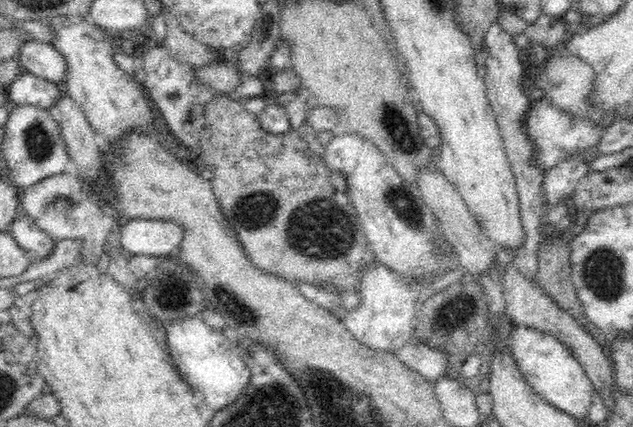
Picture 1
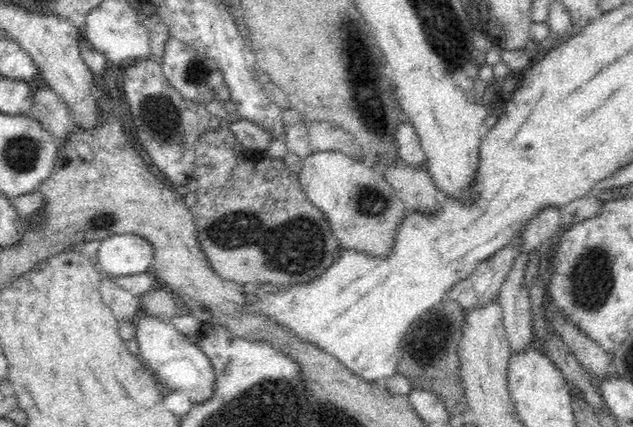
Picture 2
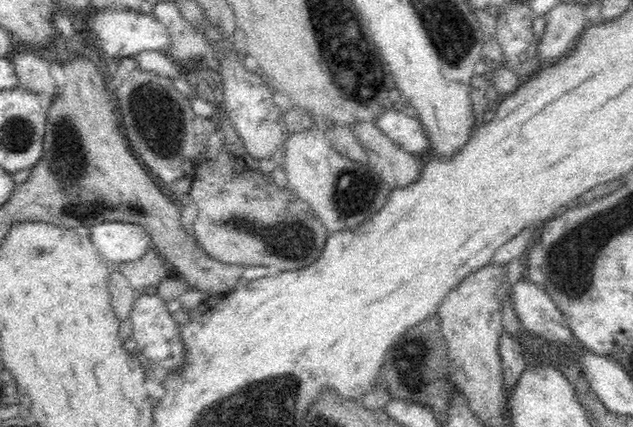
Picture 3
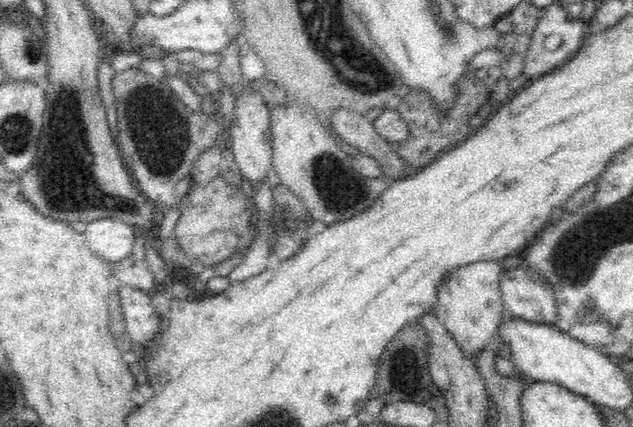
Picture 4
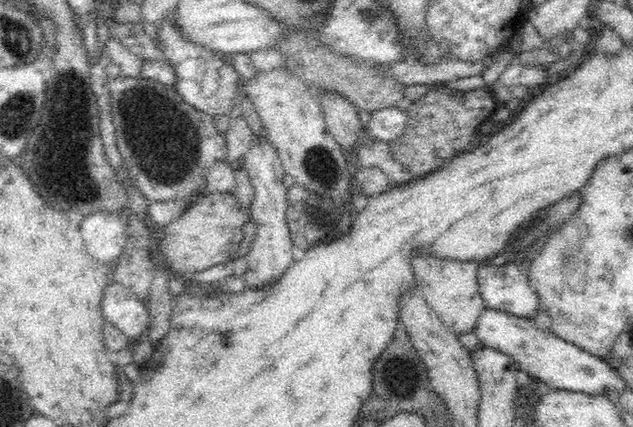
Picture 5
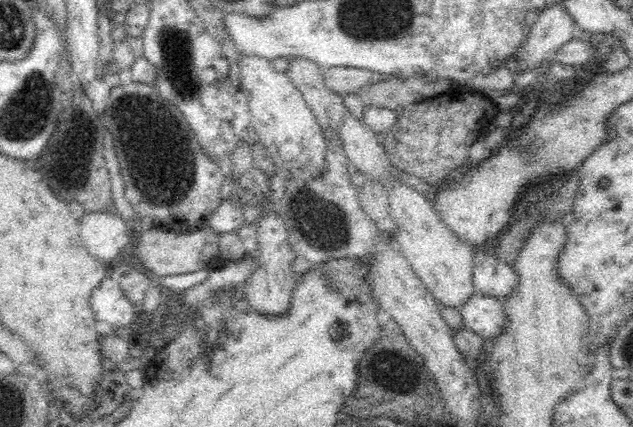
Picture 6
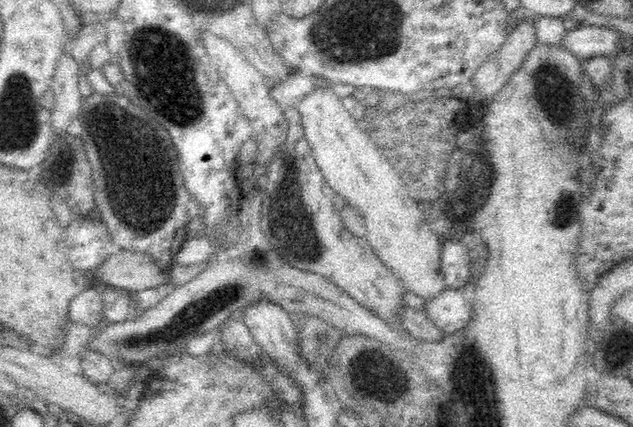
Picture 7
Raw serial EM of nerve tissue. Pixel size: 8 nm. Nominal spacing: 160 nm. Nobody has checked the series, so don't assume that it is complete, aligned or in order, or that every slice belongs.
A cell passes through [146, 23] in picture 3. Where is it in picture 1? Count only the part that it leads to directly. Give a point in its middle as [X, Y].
[120, 10]

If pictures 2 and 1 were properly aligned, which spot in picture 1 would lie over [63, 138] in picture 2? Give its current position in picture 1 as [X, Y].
[77, 122]

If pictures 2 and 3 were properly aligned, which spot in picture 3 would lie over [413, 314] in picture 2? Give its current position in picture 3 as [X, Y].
[403, 317]

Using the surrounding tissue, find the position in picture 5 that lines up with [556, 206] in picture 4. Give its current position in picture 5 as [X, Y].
[555, 209]

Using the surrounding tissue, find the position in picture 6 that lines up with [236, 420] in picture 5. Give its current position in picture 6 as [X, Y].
[237, 418]

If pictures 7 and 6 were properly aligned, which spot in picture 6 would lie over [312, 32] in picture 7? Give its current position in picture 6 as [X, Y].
[332, 25]

